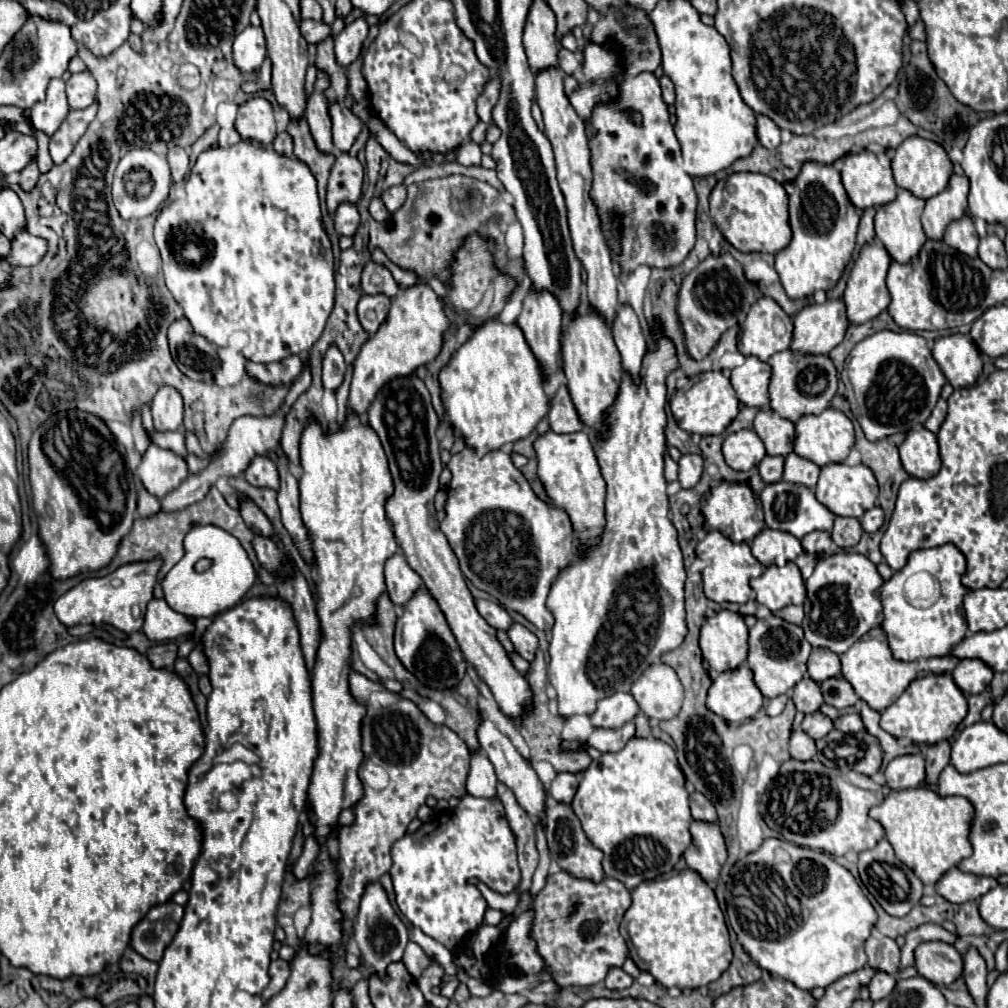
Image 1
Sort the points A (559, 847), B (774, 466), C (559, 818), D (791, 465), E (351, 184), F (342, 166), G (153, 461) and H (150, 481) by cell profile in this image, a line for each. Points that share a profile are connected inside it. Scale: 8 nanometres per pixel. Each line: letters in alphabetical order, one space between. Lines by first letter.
A C
B
D
E F
G H

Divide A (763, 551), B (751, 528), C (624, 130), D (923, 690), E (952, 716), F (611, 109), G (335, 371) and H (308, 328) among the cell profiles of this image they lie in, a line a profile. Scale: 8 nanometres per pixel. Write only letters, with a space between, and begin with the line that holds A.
A
B
C F
D E
G
H

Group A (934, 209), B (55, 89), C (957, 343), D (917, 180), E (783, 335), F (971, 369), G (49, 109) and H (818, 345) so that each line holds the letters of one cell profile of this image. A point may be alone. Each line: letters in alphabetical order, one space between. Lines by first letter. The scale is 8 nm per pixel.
A
B G
C F
D
E
H

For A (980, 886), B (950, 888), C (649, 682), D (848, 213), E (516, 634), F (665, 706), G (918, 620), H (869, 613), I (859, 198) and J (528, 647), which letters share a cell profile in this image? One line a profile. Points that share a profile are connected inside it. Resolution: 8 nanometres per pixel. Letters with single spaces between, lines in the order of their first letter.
A B
C F
D
E J
G
H
I

